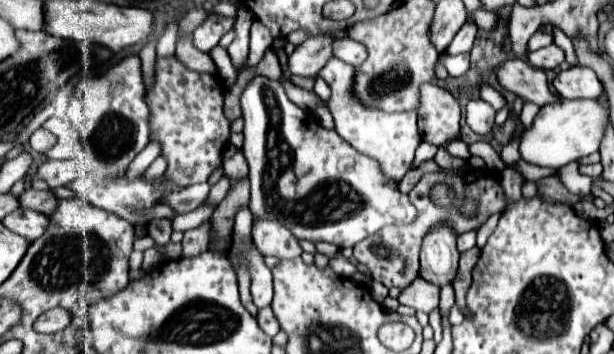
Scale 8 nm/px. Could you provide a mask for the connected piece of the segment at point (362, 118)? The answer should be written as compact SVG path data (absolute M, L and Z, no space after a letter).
M332 57L330 63L324 65L320 71L320 77L330 85L332 97L328 101L328 109L334 117L334 131L346 139L354 149L358 149L364 155L370 155L382 163L382 169L386 177L400 181L414 163L414 153L416 147L420 145L422 137L416 125L416 111L402 111L402 113L386 113L382 109L368 107L360 103L354 97L354 77L356 77L356 67L344 63L342 59Z

